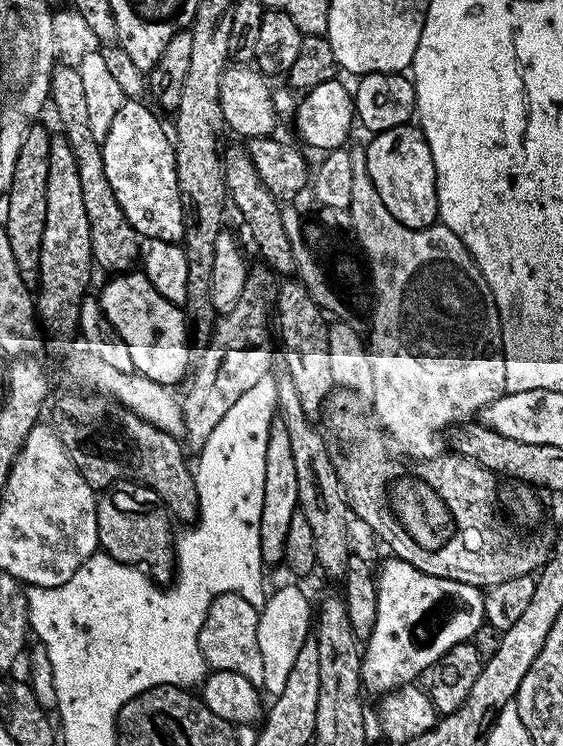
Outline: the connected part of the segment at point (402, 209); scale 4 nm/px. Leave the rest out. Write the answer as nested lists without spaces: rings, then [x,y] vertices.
[[[412,122],[402,126],[394,126],[385,132],[375,133],[372,141],[366,144],[366,166],[372,179],[372,184],[378,190],[378,198],[390,210],[390,214],[402,226],[407,228],[429,228],[438,220],[438,194],[436,193],[436,175],[434,174],[434,158],[430,154],[430,146],[422,134],[422,130]]]

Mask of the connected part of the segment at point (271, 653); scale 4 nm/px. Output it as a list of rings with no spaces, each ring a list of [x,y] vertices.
[[[284,584],[276,593],[265,599],[263,608],[259,609],[258,650],[262,650],[262,685],[269,697],[275,698],[282,694],[286,687],[286,678],[294,666],[294,658],[298,658],[298,650],[310,638],[310,629],[314,624],[314,608],[308,605],[308,596],[300,588],[292,584]]]

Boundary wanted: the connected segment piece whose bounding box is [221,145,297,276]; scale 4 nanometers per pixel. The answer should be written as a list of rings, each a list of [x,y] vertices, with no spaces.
[[[228,145],[221,155],[224,187],[229,201],[242,216],[250,236],[269,269],[278,276],[292,276],[296,273],[296,253],[289,240],[288,225],[284,221],[281,203],[272,196],[257,172],[255,161],[244,147]]]

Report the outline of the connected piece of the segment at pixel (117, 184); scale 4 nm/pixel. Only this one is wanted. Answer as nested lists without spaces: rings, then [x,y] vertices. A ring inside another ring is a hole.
[[[140,98],[125,99],[122,106],[118,106],[118,114],[114,114],[114,122],[110,122],[110,130],[106,134],[106,138],[102,141],[100,146],[100,153],[102,154],[102,166],[106,166],[106,179],[110,182],[110,190],[114,190],[114,198],[118,198],[118,206],[122,206],[122,214],[126,214],[126,222],[130,222],[130,226],[134,226],[134,230],[141,238],[150,240],[171,240],[173,242],[180,242],[184,239],[184,213],[186,211],[185,201],[180,194],[180,187],[178,186],[178,174],[176,173],[176,150],[173,141],[164,133],[164,128],[160,125],[151,107],[150,109],[144,105],[145,101]]]

